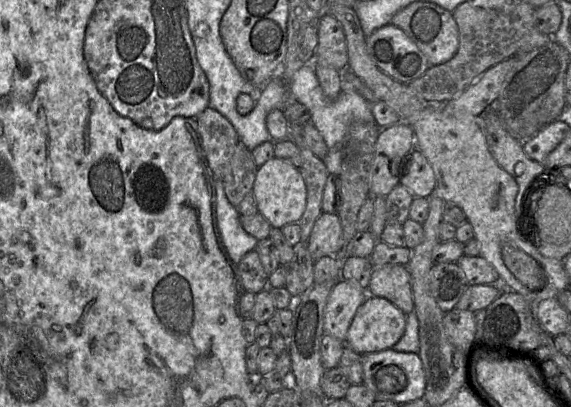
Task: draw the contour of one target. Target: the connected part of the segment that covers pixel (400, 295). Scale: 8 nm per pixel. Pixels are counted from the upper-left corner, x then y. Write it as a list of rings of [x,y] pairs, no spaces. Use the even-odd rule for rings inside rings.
[[[404,265],[374,267],[367,292],[368,295],[387,299],[405,315],[413,311],[411,279]]]

